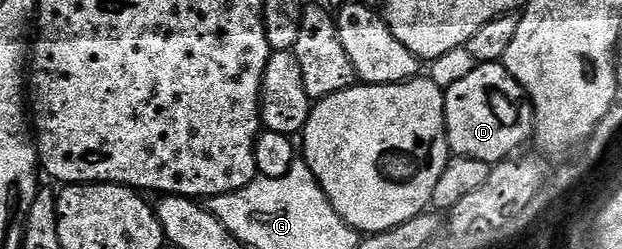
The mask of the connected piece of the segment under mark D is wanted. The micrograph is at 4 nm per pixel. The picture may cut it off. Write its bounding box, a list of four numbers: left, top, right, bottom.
[445,61,534,167]

